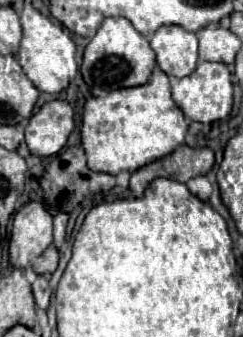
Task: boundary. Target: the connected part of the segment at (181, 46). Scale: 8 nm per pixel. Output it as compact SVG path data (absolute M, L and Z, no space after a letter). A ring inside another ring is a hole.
M178 25L160 27L150 47L156 53L158 67L170 77L186 77L198 65L198 39L196 33L188 33Z

